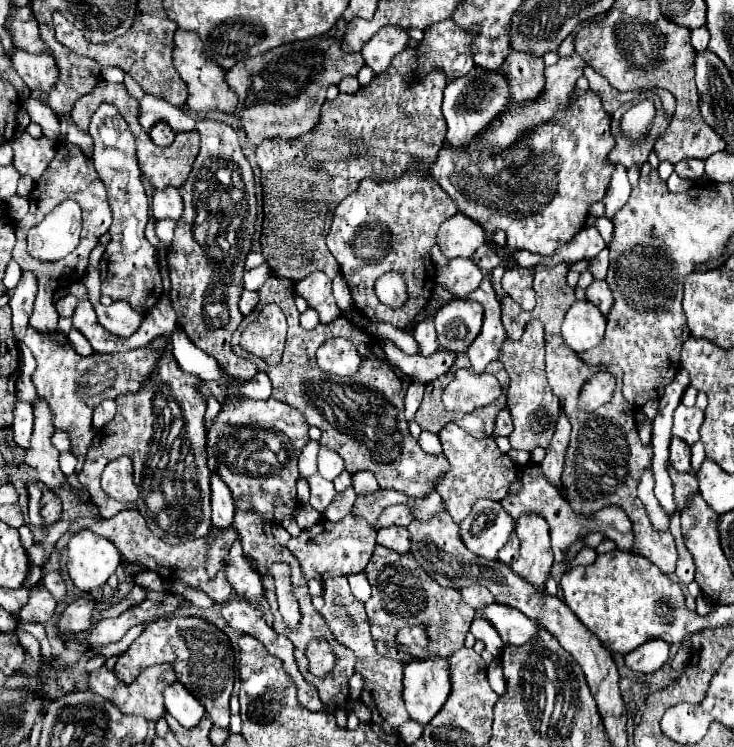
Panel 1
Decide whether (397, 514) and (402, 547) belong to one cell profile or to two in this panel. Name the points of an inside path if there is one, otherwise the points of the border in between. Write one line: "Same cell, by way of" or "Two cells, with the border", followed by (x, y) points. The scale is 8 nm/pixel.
Two cells, with the border (376, 531), (380, 531), (381, 529), (392, 526), (407, 528)

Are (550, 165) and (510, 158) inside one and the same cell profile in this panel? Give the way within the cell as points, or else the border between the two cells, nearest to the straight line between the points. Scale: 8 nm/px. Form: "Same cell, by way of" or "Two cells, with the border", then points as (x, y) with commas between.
Same cell, by way of (530, 160)

